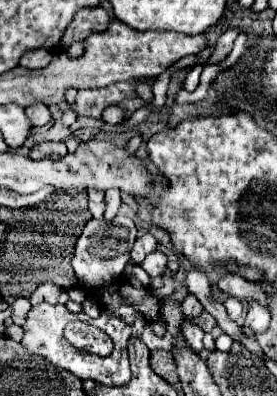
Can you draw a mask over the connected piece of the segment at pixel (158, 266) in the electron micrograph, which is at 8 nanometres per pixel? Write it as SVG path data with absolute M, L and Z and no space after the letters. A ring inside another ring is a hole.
M156 249L154 253L146 255L146 259L140 263L140 267L142 267L150 277L158 277L158 275L162 275L162 273L164 273L166 263L168 263L166 255L164 255L162 251L158 251L158 249Z

